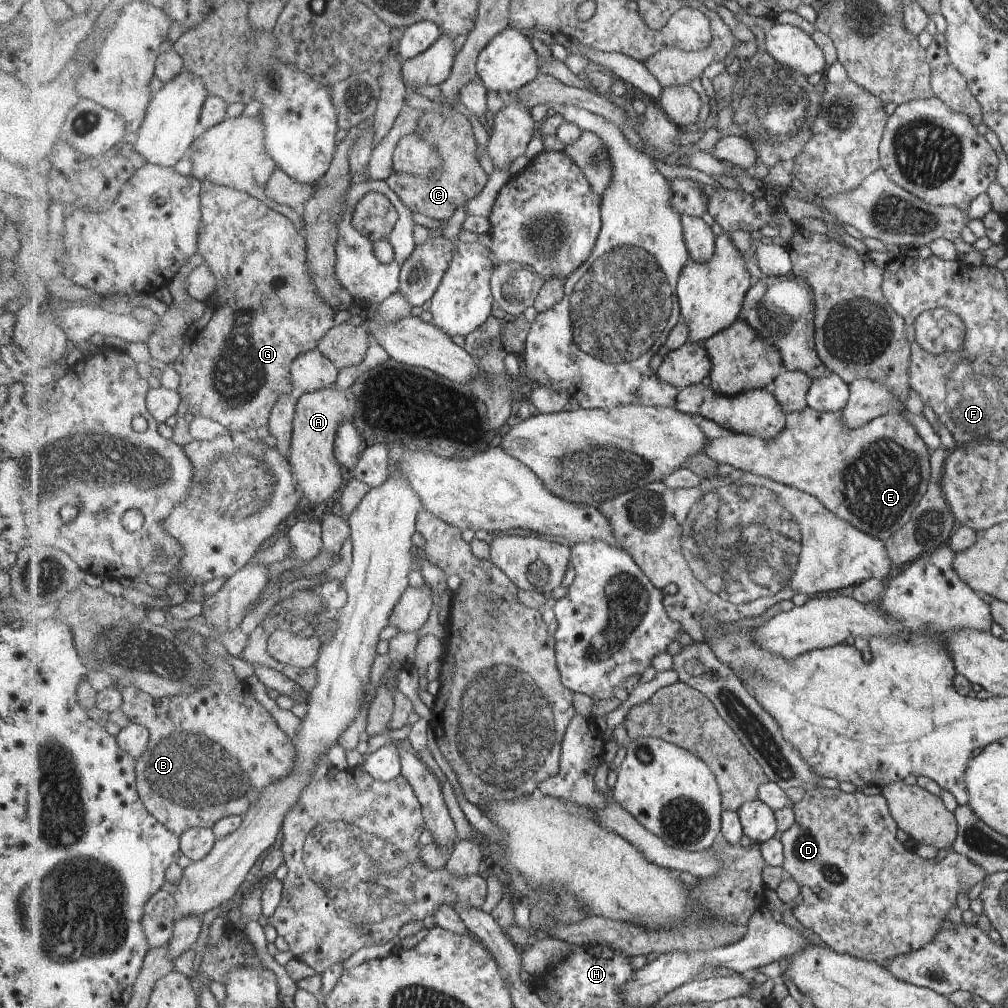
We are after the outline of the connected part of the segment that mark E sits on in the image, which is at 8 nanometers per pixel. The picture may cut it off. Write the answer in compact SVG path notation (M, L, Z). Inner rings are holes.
M807 407L803 412L788 414L787 428L779 437L762 439L758 436L734 433L729 437L711 439L705 454L723 462L754 472L762 477L800 488L816 496L839 518L877 537L881 542L900 530L911 518L919 499L925 494L929 478L929 448L916 428L899 412L879 415L864 427L851 428L844 421L844 412L821 412Z

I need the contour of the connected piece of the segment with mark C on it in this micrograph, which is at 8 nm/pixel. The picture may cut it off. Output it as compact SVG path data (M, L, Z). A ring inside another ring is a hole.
M424 110L424 117L420 120L417 131L421 131L423 136L428 136L438 144L438 150L444 154L445 168L441 174L427 174L426 177L394 172L386 183L413 212L442 220L444 223L463 202L468 202L483 192L489 182L489 174L483 170L475 154L478 146L473 134L473 124L457 110L447 115L436 110Z

